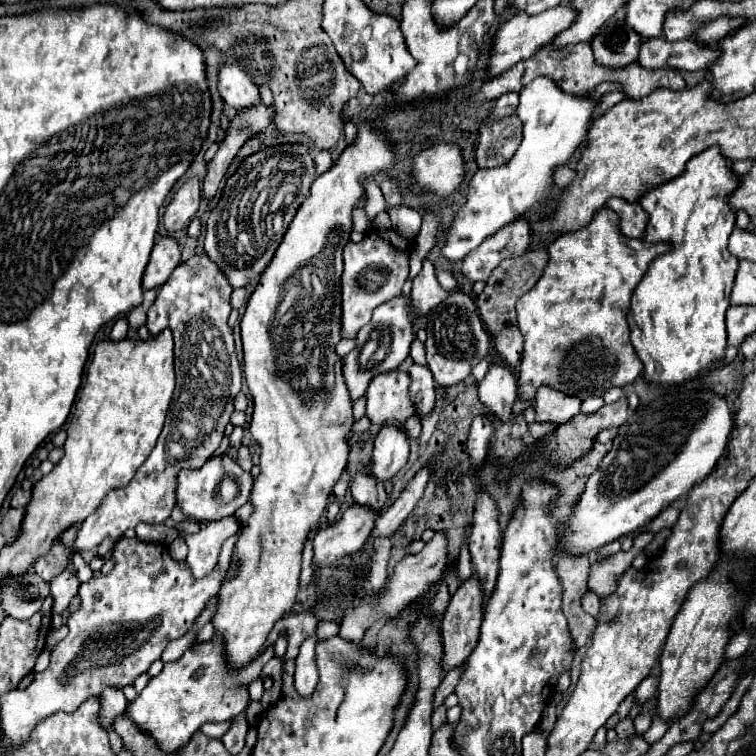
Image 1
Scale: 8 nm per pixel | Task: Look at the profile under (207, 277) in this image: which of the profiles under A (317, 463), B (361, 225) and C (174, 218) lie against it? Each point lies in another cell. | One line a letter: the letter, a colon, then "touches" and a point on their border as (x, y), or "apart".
A: touches (243, 376)
B: apart
C: apart

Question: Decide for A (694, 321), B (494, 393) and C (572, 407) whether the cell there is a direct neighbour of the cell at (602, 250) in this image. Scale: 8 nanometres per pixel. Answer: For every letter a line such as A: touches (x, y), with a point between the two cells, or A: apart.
A: touches (633, 291)
B: touches (516, 385)
C: touches (557, 390)

